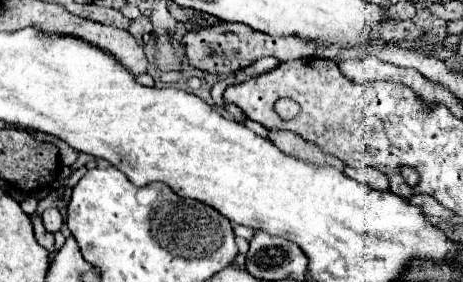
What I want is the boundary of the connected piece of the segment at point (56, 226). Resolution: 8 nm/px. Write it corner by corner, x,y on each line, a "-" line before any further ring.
47,208
43,212
43,224
45,224
45,228
49,232
59,232
61,230
61,224
63,224
63,218
61,218
59,210
57,208

